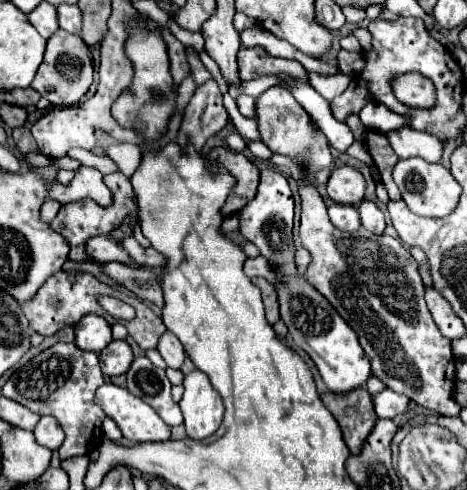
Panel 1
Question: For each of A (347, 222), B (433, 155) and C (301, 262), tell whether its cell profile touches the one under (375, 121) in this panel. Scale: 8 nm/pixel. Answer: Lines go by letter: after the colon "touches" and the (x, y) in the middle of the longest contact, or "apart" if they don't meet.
A: apart
B: touches (397, 129)
C: apart

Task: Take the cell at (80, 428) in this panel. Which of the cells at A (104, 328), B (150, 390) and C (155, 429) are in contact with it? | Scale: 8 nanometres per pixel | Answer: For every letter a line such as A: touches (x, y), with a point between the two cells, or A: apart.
A: touches (84, 350)
B: apart
C: touches (96, 403)

